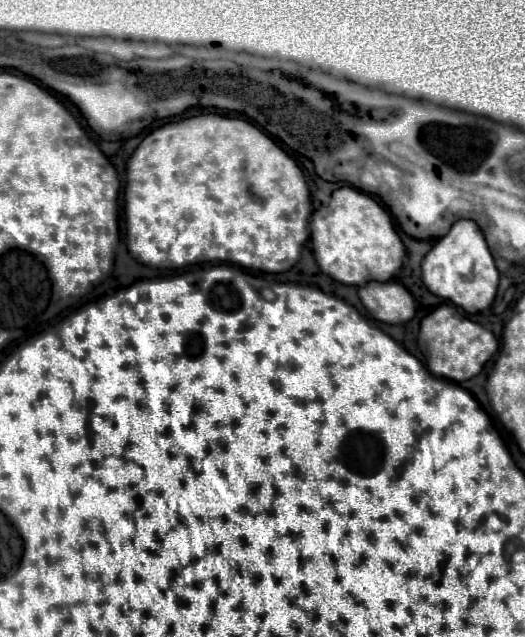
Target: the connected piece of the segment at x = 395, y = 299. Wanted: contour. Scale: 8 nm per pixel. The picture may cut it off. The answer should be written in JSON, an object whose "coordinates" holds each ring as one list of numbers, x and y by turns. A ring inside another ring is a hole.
{"coordinates":[[369,282,359,288,359,298,375,320,387,324,405,324,415,316,413,296,397,282]]}

